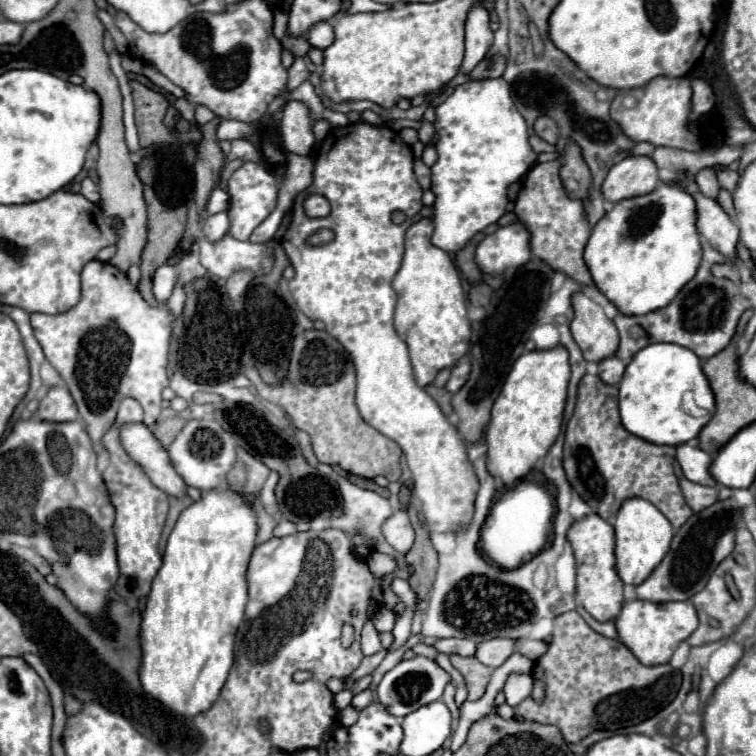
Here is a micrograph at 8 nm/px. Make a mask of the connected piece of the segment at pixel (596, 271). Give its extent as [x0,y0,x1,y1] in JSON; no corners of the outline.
[585,183,701,315]

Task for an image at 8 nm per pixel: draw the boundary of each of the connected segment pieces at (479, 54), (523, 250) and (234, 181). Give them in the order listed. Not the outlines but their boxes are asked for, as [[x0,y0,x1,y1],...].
[[461,7,493,73],[475,223,531,275],[229,163,277,239]]

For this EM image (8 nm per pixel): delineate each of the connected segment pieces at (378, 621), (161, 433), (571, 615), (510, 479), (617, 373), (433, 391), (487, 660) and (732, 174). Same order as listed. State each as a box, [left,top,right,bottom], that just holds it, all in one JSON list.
[[373,607,395,631],[151,417,187,449],[515,611,681,743],[485,345,569,487],[599,355,625,385],[425,385,453,415],[475,639,515,667],[717,169,739,191]]

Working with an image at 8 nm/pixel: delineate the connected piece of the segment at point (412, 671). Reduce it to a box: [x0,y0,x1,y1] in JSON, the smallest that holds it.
[377,655,451,717]

